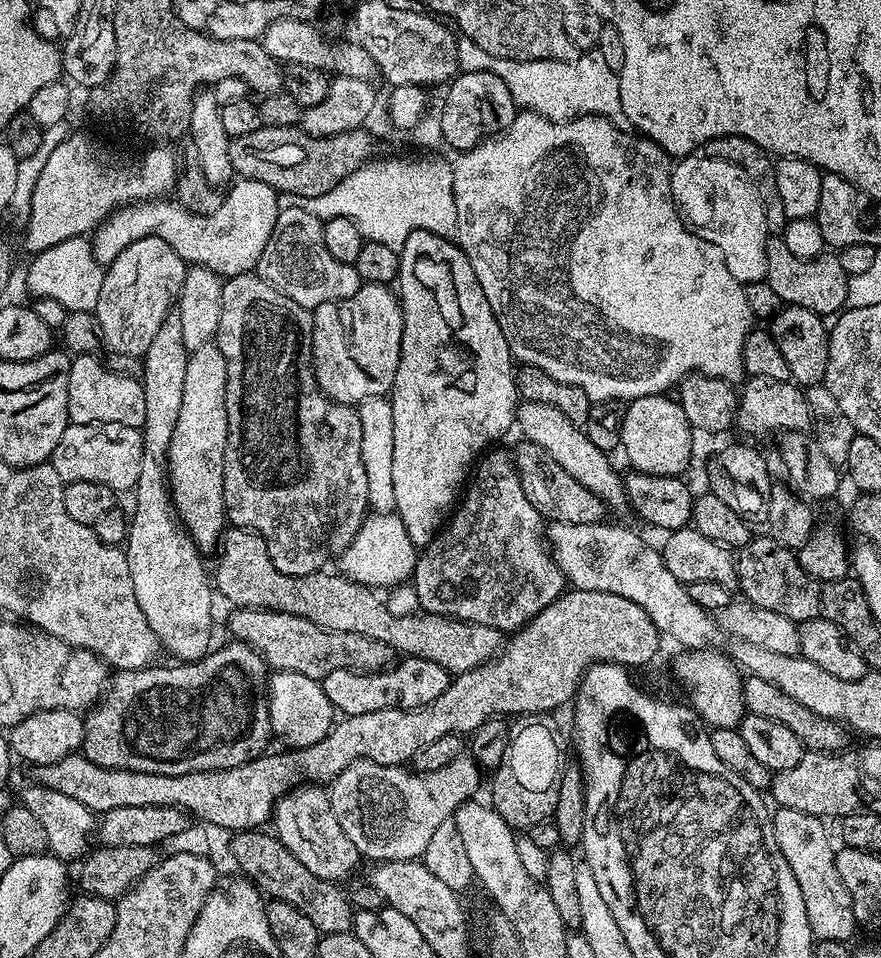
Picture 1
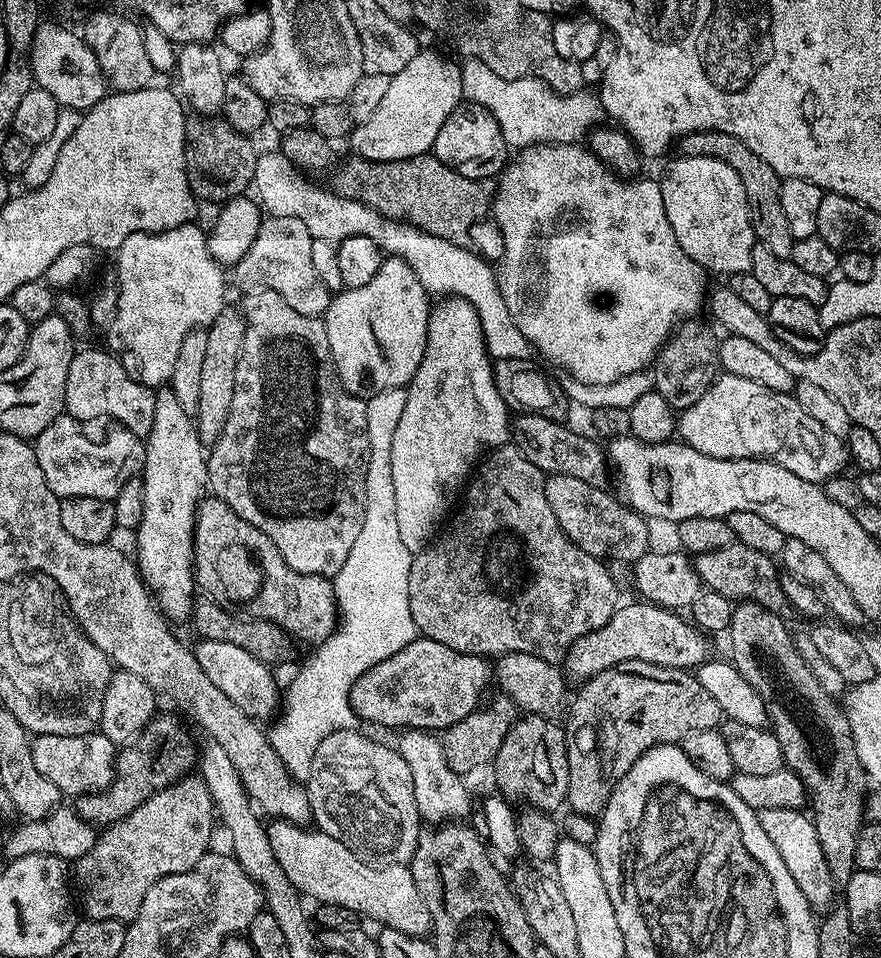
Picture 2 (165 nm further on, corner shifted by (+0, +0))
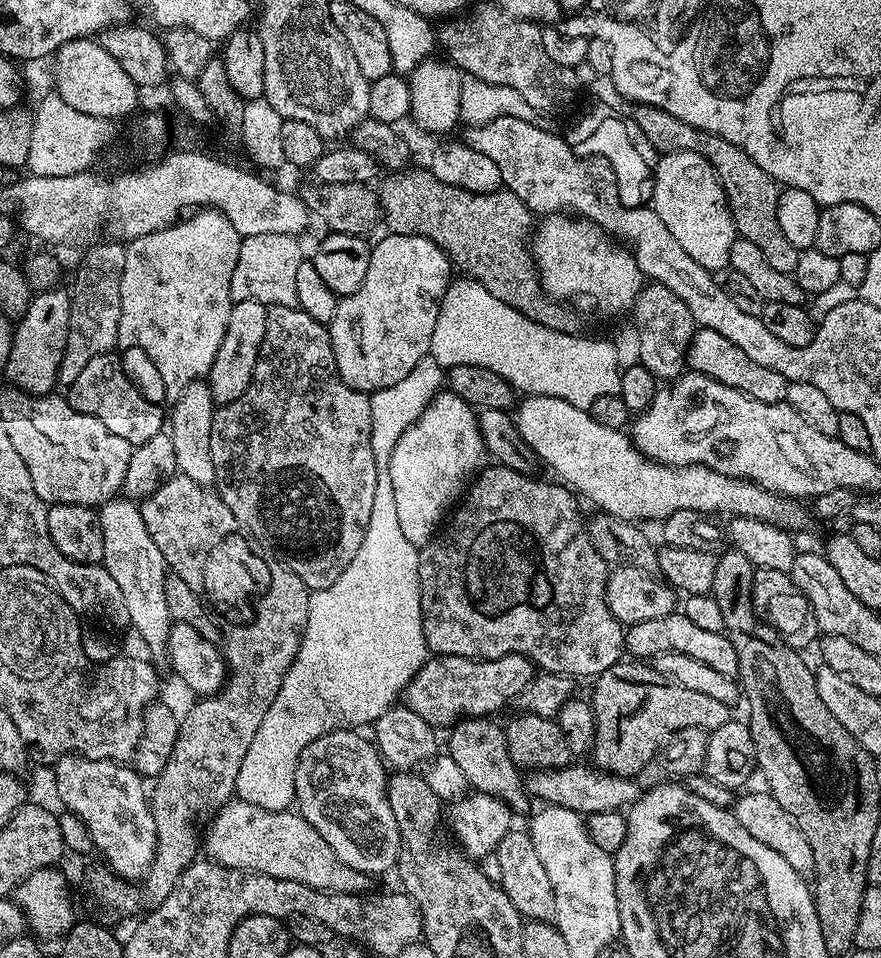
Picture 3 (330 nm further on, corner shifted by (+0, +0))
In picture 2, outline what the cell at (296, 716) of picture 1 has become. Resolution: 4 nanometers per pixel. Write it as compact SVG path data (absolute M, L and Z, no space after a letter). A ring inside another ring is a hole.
M201 639L199 643L200 645L195 645L194 651L198 666L202 666L202 674L206 674L206 678L210 678L210 682L214 682L214 686L218 686L218 690L222 690L222 694L226 694L226 698L234 702L234 706L253 718L268 715L271 717L277 711L282 692L279 687L276 689L276 680L272 677L273 669L269 665L261 662L254 654L242 650L242 646L234 646L234 642L229 640L214 642Z

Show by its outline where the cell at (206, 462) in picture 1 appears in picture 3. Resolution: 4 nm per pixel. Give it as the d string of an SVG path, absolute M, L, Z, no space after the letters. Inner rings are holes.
M253 300L235 301L230 310L230 318L226 322L226 334L222 334L222 346L218 346L218 354L214 354L214 366L210 366L206 383L212 401L217 404L238 402L242 394L246 394L246 386L254 378L254 366L258 362L258 354L262 346L262 338L266 338L266 318L268 308Z

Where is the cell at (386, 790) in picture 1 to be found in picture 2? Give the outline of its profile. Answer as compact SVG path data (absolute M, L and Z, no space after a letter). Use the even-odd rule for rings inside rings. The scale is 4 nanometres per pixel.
M356 728L338 730L322 738L308 767L306 787L315 827L330 834L330 838L338 838L338 842L342 842L342 846L350 849L358 859L377 866L411 861L422 831L422 817L419 803L414 798L410 770L391 743L371 740Z

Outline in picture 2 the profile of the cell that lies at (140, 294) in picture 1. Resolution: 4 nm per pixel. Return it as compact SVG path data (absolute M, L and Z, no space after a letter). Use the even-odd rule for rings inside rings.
M193 222L165 232L132 232L130 238L126 238L126 242L122 242L114 252L118 306L110 325L113 344L111 347L121 348L116 350L123 353L129 361L132 359L136 363L136 379L153 390L159 390L171 381L174 362L178 359L178 350L181 349L182 342L186 342L186 334L207 329L226 306L225 269L210 254L205 229L200 229L198 225L199 223Z

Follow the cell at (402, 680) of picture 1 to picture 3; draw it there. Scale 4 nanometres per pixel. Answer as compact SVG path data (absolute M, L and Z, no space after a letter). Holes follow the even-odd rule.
M518 654L493 660L433 655L425 660L418 674L414 674L412 681L404 687L402 700L407 708L418 714L418 718L437 730L444 730L461 718L496 714L492 712L506 707L511 700L513 703L520 697L533 675L532 661Z

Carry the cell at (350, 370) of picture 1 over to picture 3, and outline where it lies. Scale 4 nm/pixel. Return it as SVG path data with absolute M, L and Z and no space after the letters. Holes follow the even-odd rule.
M384 234L380 241L375 241L362 286L358 286L354 294L337 299L336 313L331 324L327 325L342 382L354 390L371 394L386 390L386 386L394 386L394 382L406 378L406 374L410 374L410 370L414 370L414 366L430 353L430 338L434 338L434 326L440 313L438 298L444 295L453 276L452 261L437 244L430 242L430 238Z

